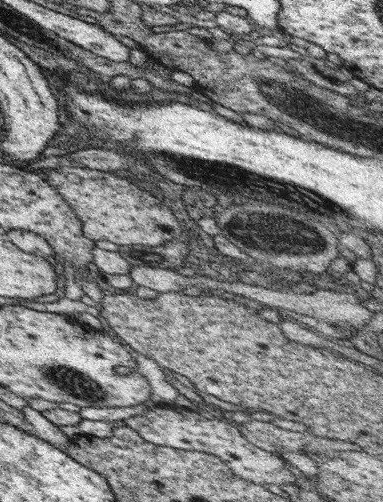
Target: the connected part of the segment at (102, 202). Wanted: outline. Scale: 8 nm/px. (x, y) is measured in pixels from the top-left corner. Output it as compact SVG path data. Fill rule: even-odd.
M67 165L48 169L45 180L67 200L82 222L82 233L93 242L111 241L118 246L161 246L181 235L181 227L171 211L153 195L129 180L105 171Z

